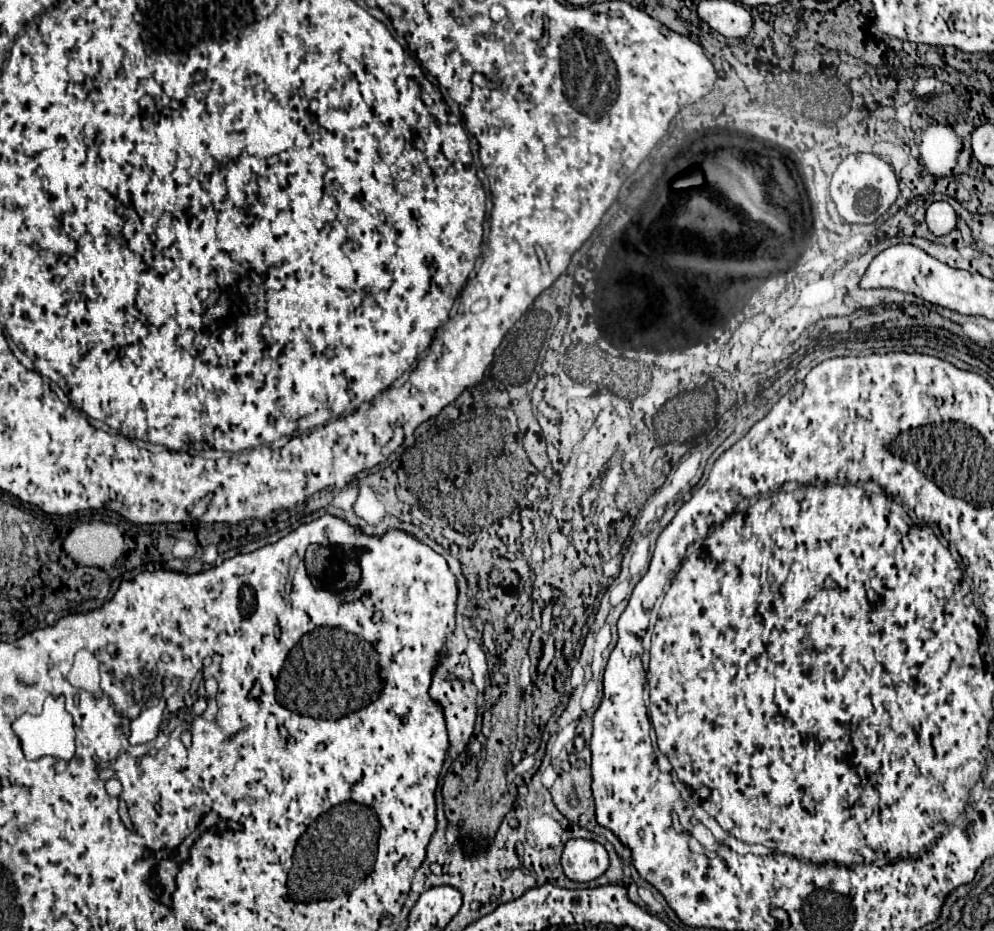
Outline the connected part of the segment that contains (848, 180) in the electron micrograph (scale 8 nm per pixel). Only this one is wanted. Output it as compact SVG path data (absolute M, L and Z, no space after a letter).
M853 154L847 156L835 170L831 180L831 198L843 220L851 224L871 224L883 216L889 206L897 200L899 186L893 168L877 158L875 154Z

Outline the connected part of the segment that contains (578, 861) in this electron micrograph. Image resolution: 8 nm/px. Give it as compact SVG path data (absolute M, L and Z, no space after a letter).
M573 838L563 848L561 866L567 878L575 882L591 882L609 868L609 856L599 842Z

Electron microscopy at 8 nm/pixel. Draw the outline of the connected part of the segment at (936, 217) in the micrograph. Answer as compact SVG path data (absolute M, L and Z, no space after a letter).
M931 202L925 212L925 222L929 232L935 236L945 236L955 228L957 216L949 202Z

